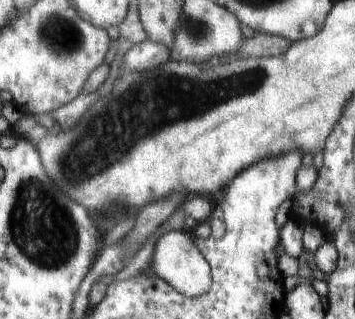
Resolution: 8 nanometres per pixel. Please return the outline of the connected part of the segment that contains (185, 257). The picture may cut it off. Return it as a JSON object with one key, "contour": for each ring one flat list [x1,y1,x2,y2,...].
{"contour":[[170,230,157,241,152,255,150,271,163,278,170,286,187,298,196,298,206,293,210,287,210,264,198,248,197,240,188,230]]}

